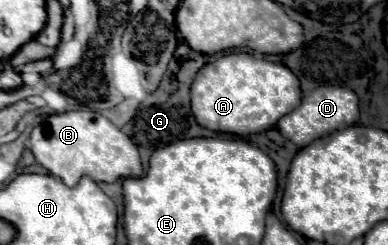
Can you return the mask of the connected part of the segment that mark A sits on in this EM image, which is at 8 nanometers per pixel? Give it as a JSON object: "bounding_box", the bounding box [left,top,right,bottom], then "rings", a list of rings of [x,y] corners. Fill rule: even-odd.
{"bounding_box":[190,53,300,135],"rings":[[[226,53],[206,63],[190,87],[190,103],[196,123],[232,135],[252,135],[272,129],[280,117],[294,111],[300,103],[300,81],[282,63],[258,59],[252,53]]]}

